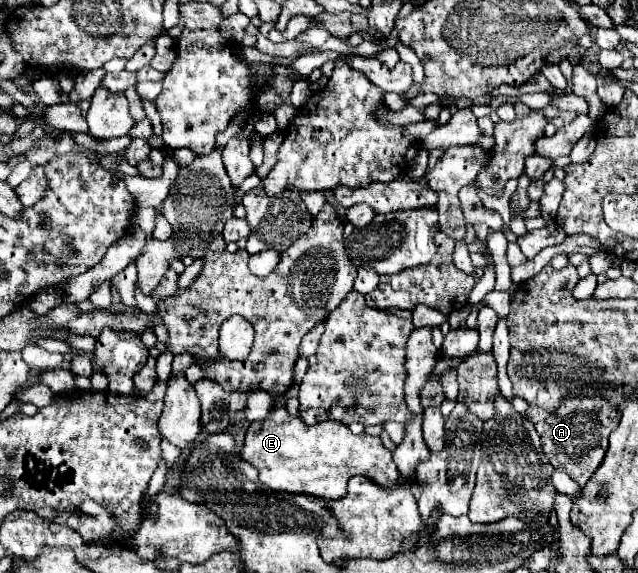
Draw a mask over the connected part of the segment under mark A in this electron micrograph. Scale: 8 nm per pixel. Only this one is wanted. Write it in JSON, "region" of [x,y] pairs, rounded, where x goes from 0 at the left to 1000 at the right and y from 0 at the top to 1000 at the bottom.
{"region":[[[886,691],[870,719],[829,709],[826,729],[848,757],[848,778],[861,806],[886,820],[908,848],[917,848],[951,789],[951,768],[964,747],[961,733],[970,733],[973,719],[948,691]]]}

